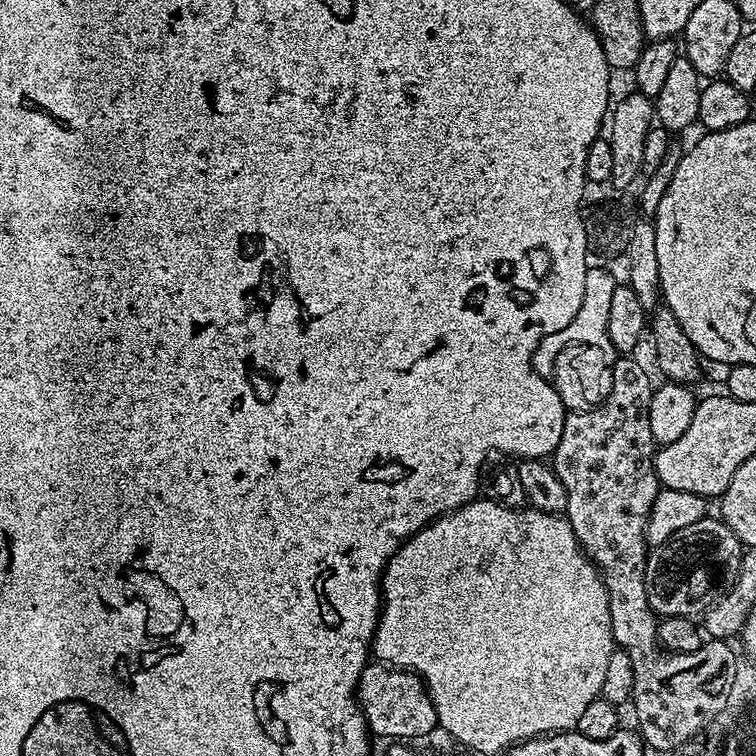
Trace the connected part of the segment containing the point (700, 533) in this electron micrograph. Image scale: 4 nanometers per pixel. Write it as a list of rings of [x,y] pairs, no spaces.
[[[705,518],[688,524],[682,530],[678,530],[664,544],[657,544],[648,553],[648,565],[644,567],[644,582],[648,586],[648,601],[657,617],[687,616],[689,618],[699,617],[708,611],[729,588],[740,573],[740,559],[744,557],[744,545],[726,526],[723,519]]]

